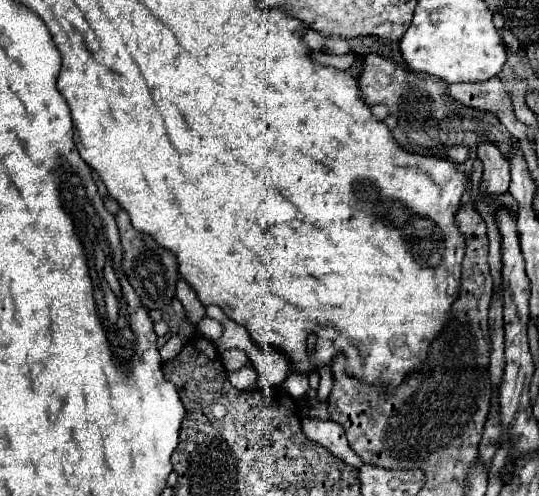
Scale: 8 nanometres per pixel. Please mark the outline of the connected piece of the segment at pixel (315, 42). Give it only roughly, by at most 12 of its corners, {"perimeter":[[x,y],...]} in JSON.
{"perimeter":[[305,26],[303,40],[311,50],[321,50],[321,34]]}

